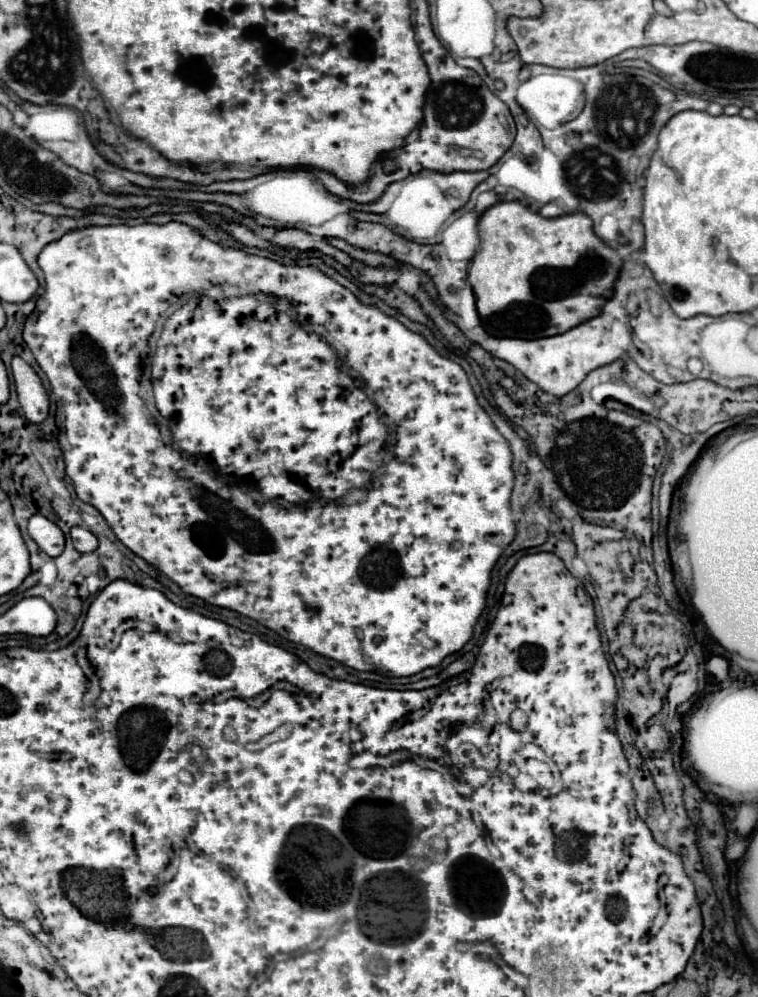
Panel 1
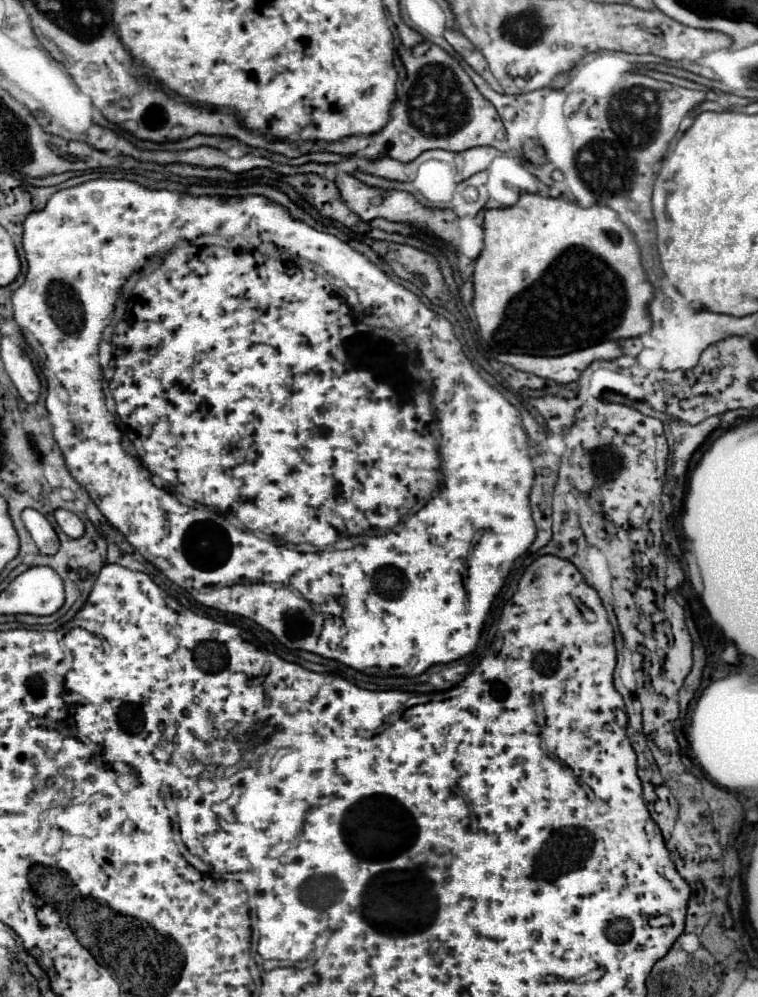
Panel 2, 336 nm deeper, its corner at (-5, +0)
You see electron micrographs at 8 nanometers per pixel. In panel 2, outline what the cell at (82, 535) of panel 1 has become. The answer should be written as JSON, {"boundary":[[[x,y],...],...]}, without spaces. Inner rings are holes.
{"boundary":[[[58,509],[58,511],[54,513],[54,517],[56,517],[56,523],[60,525],[60,529],[62,529],[68,537],[80,539],[80,537],[84,535],[84,523],[80,521],[80,517],[78,517],[76,513],[66,511],[66,509]]]}

